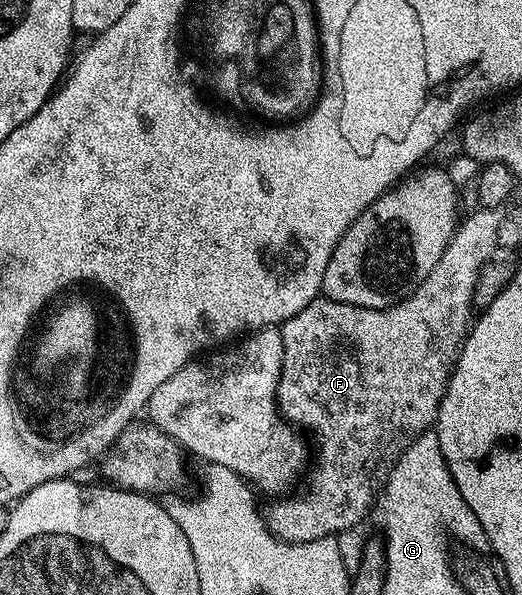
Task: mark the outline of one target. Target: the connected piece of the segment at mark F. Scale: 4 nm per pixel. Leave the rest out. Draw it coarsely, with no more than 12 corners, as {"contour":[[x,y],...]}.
{"contour":[[475,208],[386,309],[280,328],[310,485],[279,538],[354,531],[437,422],[502,209]]}

